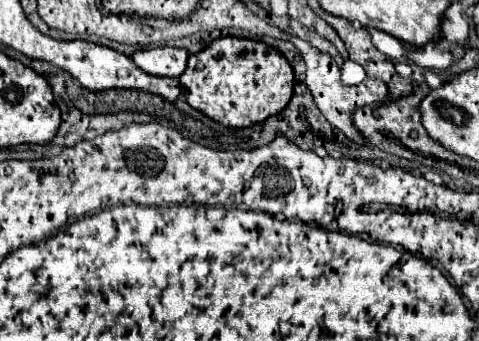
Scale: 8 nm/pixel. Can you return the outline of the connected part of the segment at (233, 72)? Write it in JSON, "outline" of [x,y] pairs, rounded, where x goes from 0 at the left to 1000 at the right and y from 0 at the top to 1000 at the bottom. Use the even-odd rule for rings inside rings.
{"outline":[[[472,106],[392,170],[376,258],[388,299],[426,340],[476,375],[518,375],[597,317],[610,287],[614,211],[601,176],[559,129]]]}

